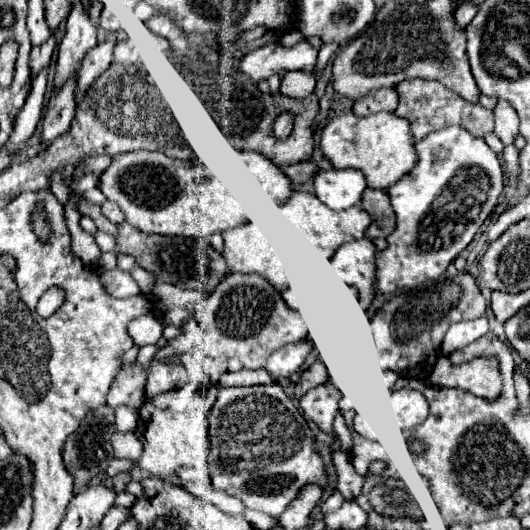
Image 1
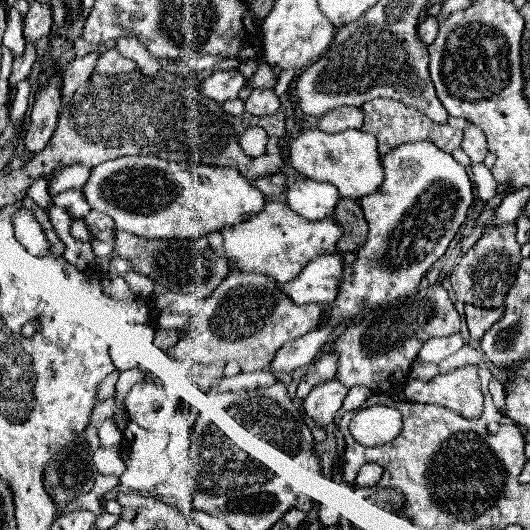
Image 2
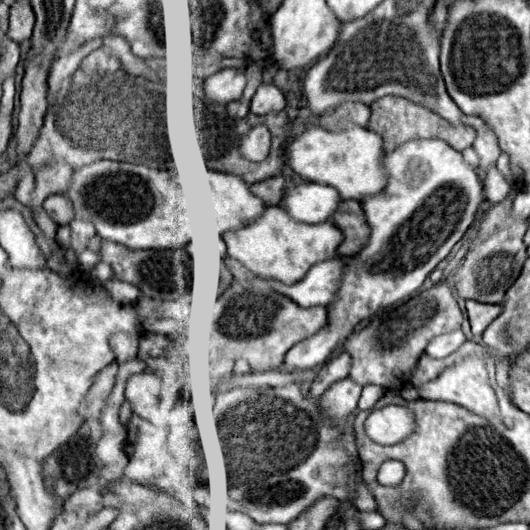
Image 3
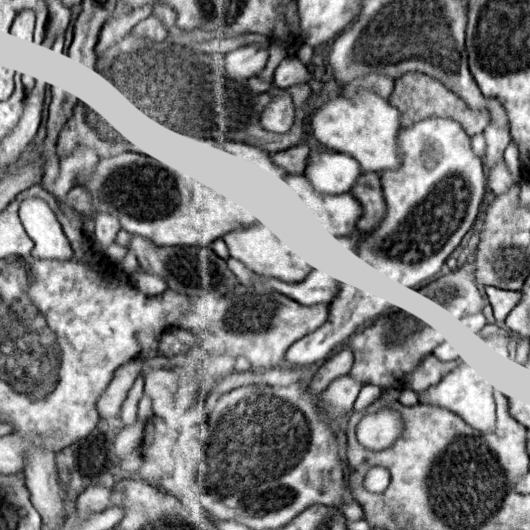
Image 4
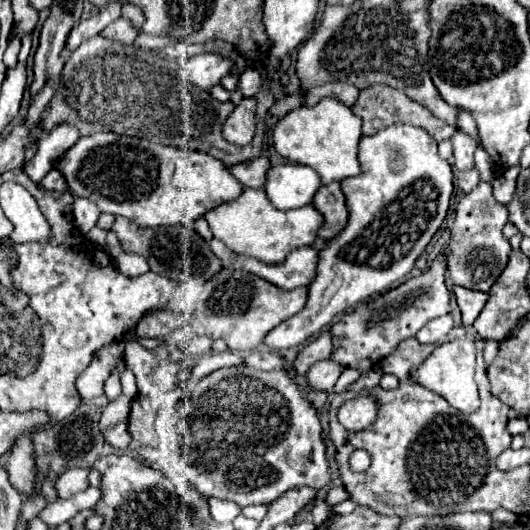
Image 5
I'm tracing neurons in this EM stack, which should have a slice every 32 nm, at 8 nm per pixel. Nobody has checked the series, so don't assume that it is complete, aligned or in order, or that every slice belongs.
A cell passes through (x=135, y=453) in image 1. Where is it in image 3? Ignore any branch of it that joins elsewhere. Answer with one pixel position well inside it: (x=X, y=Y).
(x=110, y=450)

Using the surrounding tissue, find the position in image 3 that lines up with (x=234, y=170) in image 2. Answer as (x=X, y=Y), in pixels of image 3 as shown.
(x=237, y=176)

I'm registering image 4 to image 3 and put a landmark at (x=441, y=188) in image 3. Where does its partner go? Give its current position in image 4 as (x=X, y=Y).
(x=451, y=175)

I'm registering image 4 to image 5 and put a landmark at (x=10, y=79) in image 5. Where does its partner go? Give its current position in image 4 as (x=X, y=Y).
(x=28, y=98)

